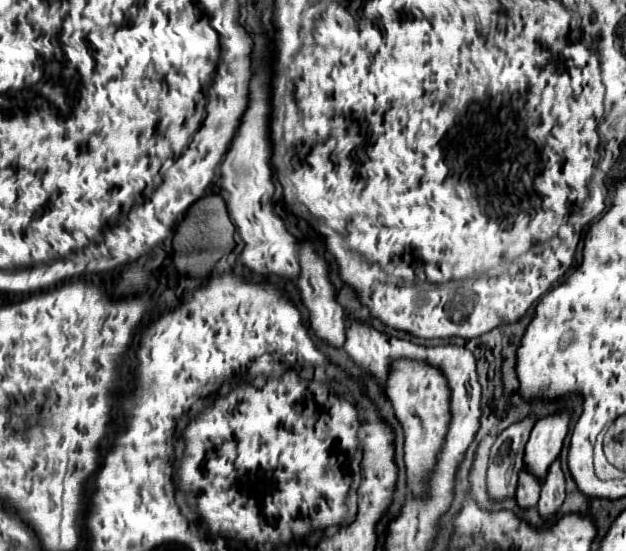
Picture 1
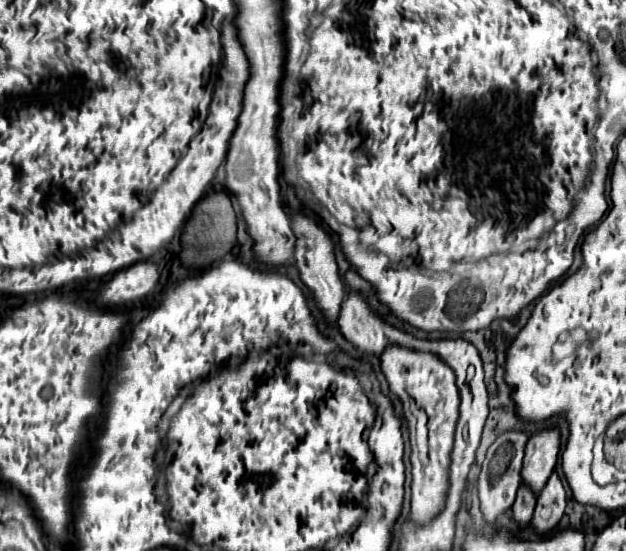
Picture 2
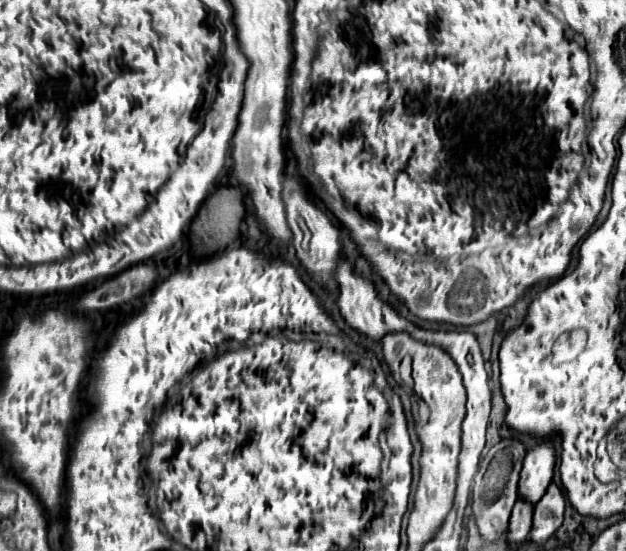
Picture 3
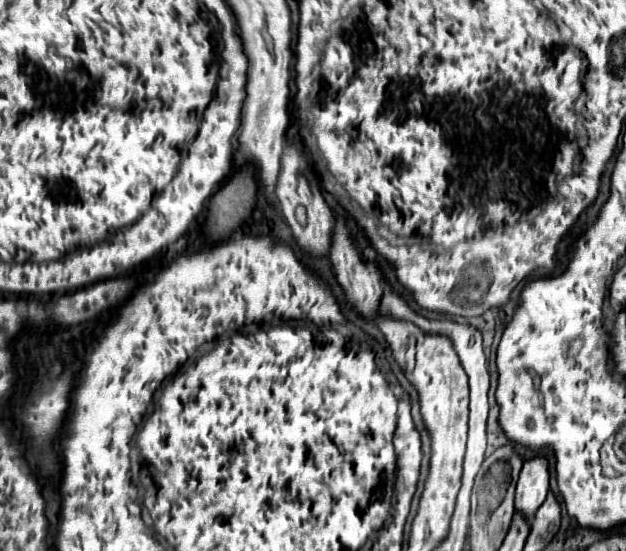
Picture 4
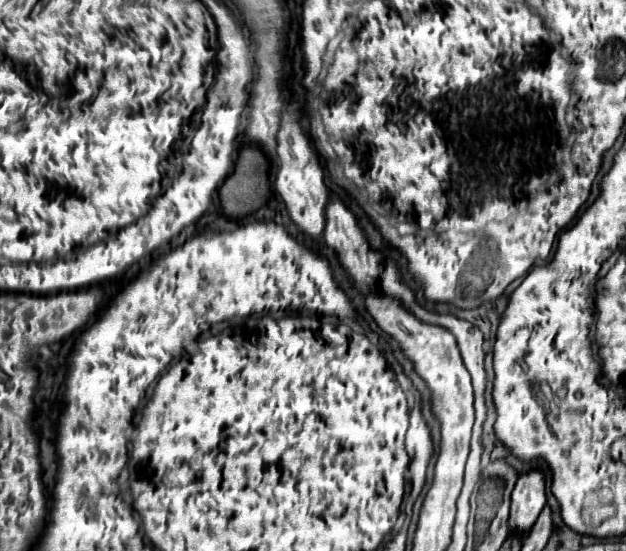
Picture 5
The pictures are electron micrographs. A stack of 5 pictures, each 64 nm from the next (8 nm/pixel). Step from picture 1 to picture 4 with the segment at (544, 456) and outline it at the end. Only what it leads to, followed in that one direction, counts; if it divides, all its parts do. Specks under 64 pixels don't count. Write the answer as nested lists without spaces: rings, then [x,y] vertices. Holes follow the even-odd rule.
[[[532,458],[522,466],[520,480],[516,486],[516,512],[532,518],[542,506],[548,494],[548,462],[544,458]]]

